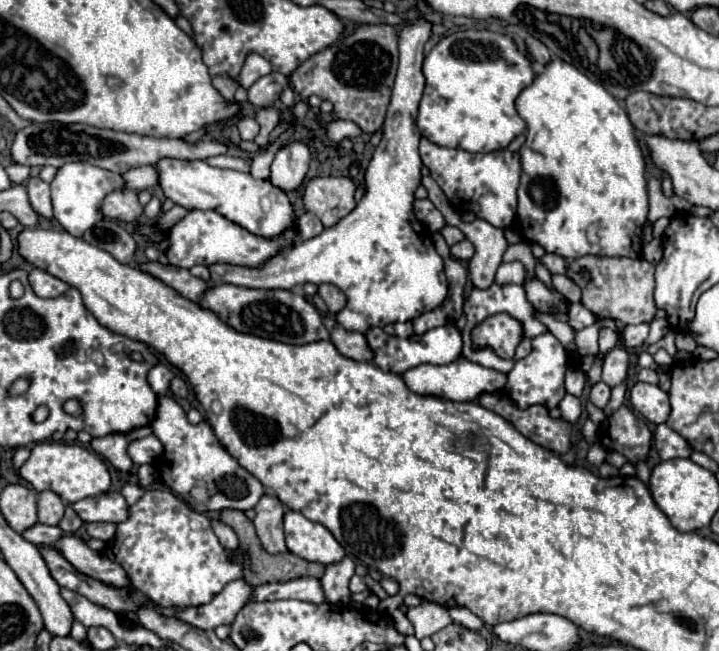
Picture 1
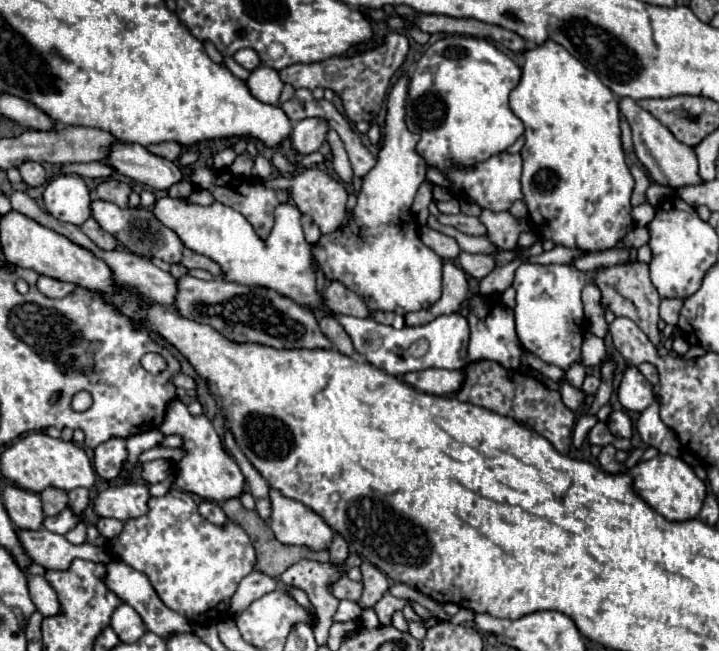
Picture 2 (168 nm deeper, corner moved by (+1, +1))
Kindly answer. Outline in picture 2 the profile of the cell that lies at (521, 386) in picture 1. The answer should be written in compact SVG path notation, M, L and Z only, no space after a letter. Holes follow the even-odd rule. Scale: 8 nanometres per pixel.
M522 264L514 276L516 288L516 322L518 338L524 350L532 352L544 362L572 364L580 360L580 344L584 340L584 312L580 292L586 284L586 274L570 268L568 264Z

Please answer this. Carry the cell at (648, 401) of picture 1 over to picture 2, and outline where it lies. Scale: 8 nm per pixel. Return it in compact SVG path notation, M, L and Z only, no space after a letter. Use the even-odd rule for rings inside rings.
M632 366L624 372L624 378L618 388L620 404L630 412L644 412L654 402L652 384Z

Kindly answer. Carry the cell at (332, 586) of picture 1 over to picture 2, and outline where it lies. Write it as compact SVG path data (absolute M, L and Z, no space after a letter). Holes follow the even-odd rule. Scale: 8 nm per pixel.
M336 534L336 538L334 538L334 542L332 542L328 552L330 552L330 562L334 566L344 566L346 558L348 558L348 544L342 540L342 536Z

